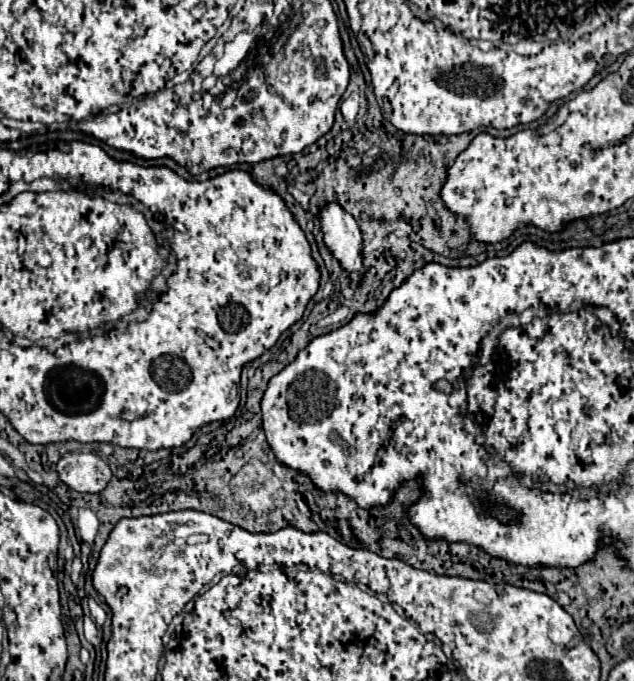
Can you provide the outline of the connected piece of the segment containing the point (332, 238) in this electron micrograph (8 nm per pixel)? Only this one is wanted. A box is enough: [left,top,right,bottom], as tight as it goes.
[318,202,366,284]

